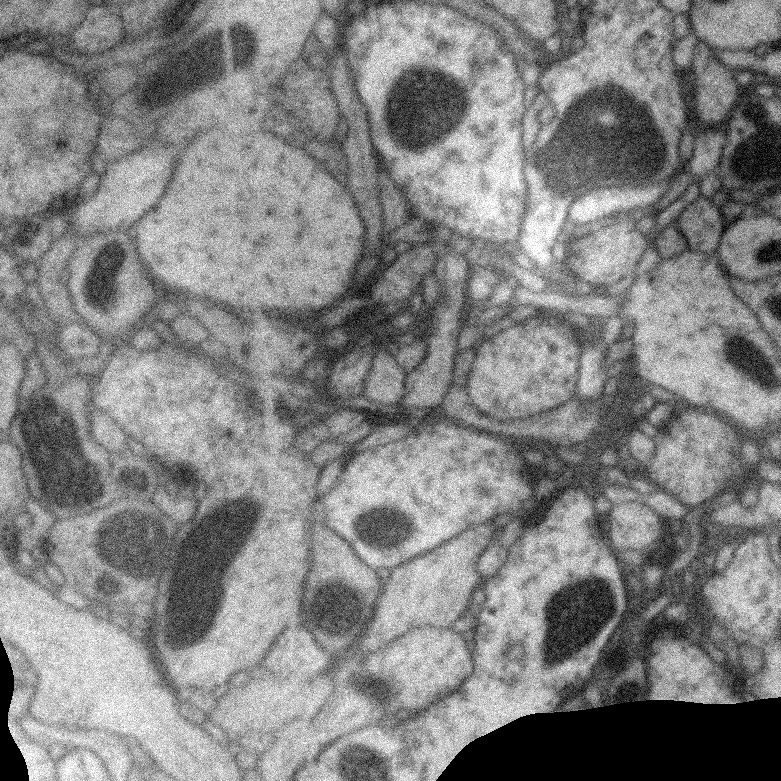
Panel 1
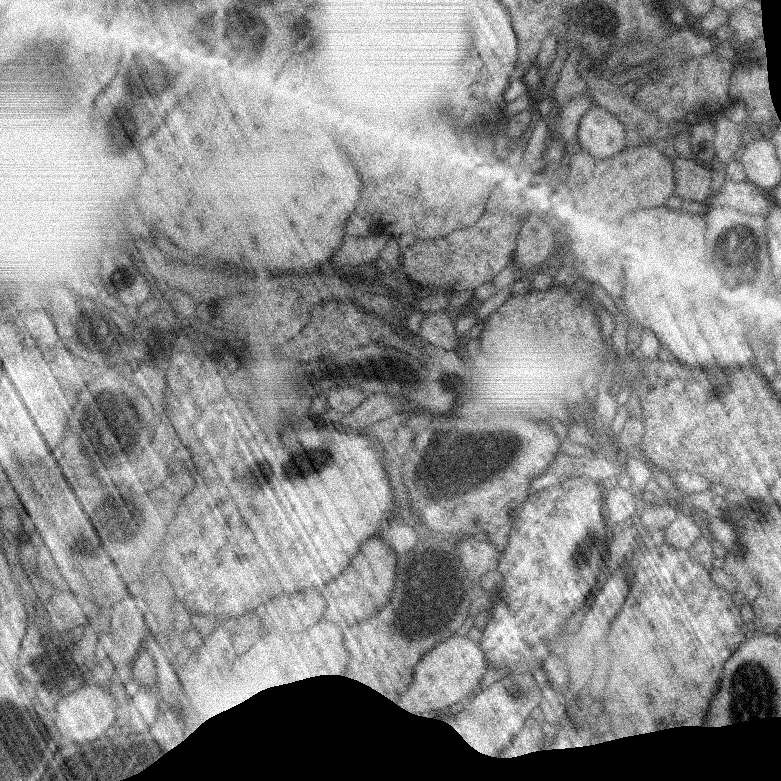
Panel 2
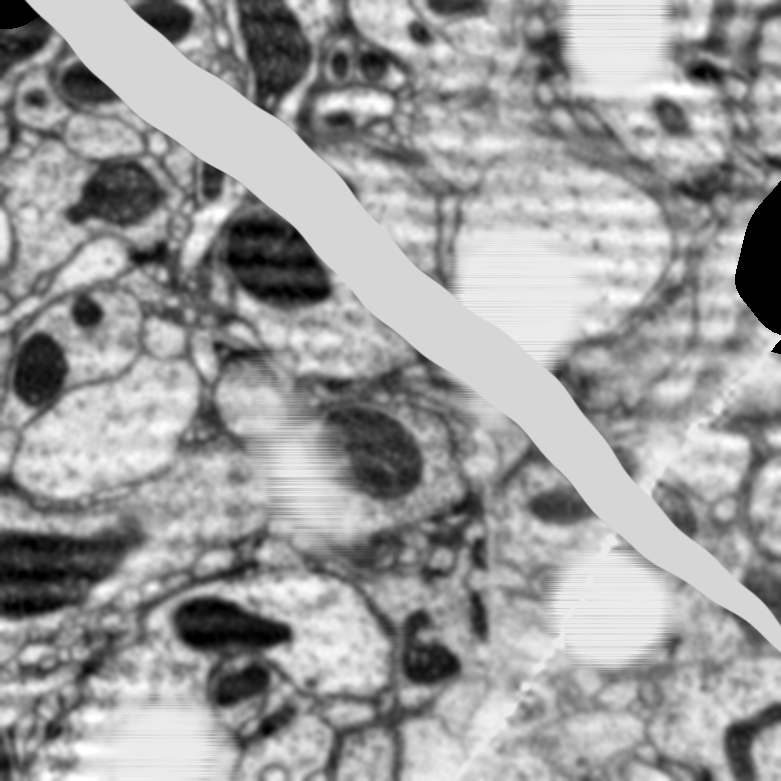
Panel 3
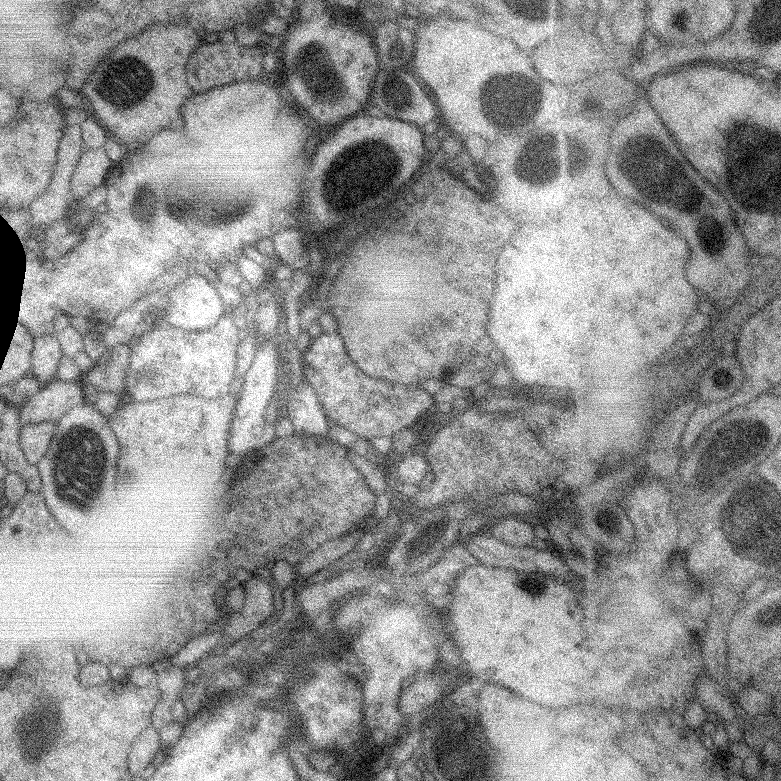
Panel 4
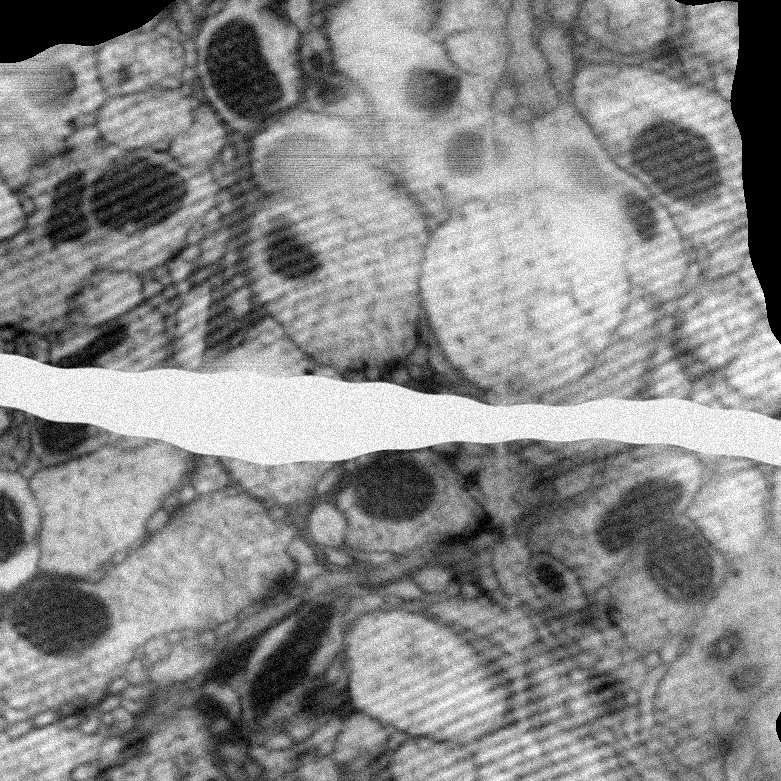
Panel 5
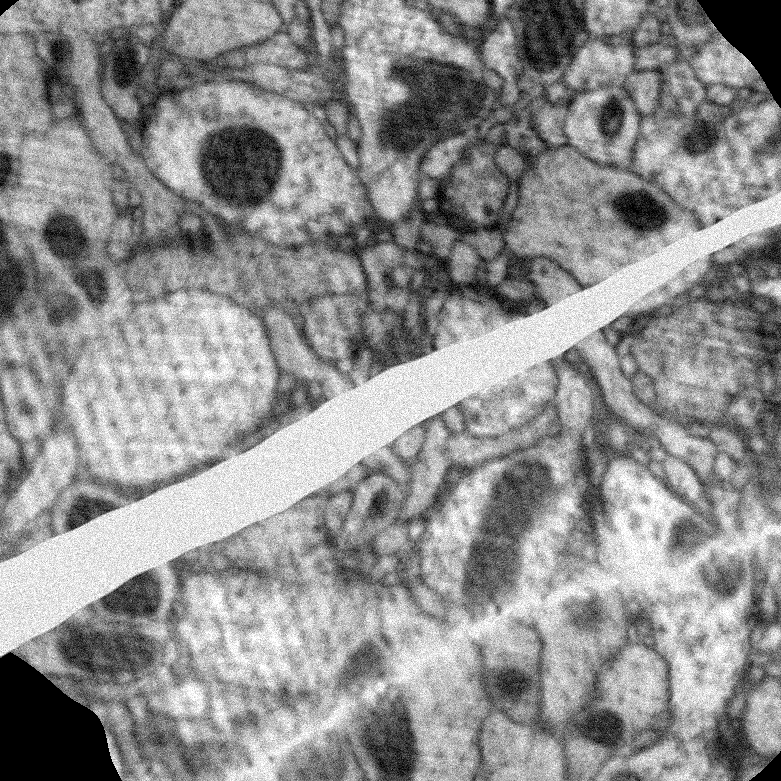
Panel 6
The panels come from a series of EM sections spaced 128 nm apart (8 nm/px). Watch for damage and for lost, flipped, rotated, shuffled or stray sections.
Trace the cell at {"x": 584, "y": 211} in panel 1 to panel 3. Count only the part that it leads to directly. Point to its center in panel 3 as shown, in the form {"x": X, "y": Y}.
{"x": 96, "y": 262}

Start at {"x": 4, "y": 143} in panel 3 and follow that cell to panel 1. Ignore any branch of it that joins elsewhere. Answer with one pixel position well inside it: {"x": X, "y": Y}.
{"x": 718, "y": 89}

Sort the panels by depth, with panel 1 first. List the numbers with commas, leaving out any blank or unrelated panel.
1, 6, 2, 4, 5, 3

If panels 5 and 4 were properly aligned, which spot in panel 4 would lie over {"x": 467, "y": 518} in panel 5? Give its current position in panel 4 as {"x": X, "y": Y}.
{"x": 545, "y": 479}

